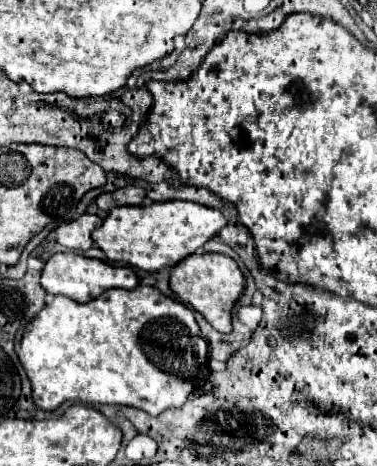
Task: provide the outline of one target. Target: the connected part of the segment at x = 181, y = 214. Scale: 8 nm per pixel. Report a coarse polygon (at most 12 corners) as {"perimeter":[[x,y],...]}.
{"perimeter":[[192,201],[116,207],[92,239],[156,273],[226,223]]}

